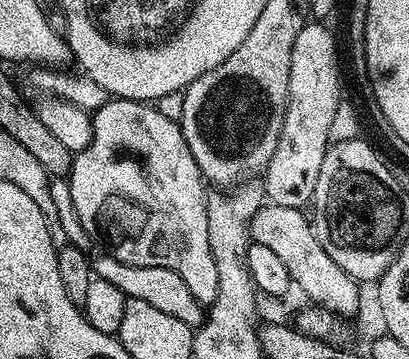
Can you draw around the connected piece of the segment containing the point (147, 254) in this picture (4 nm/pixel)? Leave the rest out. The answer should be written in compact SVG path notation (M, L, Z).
M123 97L108 99L99 109L92 113L92 139L88 147L73 154L73 161L68 176L68 191L72 195L72 207L76 207L76 215L88 231L88 235L98 244L103 245L105 252L115 257L120 263L132 263L132 267L168 267L168 271L176 271L180 279L184 279L184 287L192 291L192 299L196 299L204 307L210 306L216 299L216 291L220 287L220 274L216 271L216 259L212 259L212 247L208 243L208 211L206 210L206 199L208 196L208 185L204 180L200 167L188 147L188 143L182 134L181 124L165 115L160 115L157 104L145 101L129 101Z

